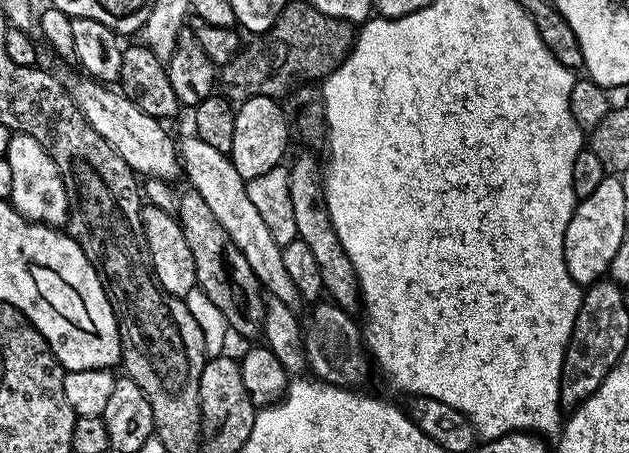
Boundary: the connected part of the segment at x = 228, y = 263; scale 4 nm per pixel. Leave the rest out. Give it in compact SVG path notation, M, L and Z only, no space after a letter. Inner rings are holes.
M187 186L184 189L184 192L180 191L177 196L177 219L185 234L185 243L189 245L189 250L193 254L193 266L197 266L195 283L198 291L203 292L205 298L209 298L209 302L213 302L213 306L217 306L217 310L221 310L221 314L225 314L227 327L234 335L236 332L239 336L256 335L258 337L263 330L265 301L261 285L255 279L249 262L245 262L245 254L241 254L241 250L237 250L237 246L233 242L233 238L229 238L229 234L225 234L225 226L221 226L221 222L217 222L217 218L213 218L213 210L209 210L209 206L205 206L205 198L201 198L201 194L197 194L195 188Z

